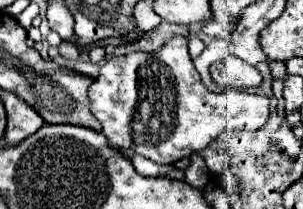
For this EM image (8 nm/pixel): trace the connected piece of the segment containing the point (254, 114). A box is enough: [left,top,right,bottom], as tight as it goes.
[88,36,268,164]

